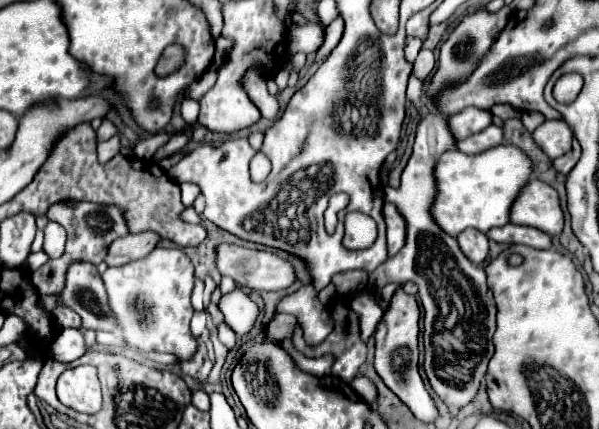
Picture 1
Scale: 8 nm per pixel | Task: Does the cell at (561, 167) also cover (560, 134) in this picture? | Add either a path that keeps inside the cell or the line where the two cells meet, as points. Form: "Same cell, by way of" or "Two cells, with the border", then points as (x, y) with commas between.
Two cells, with the border (553, 160), (563, 157), (566, 153), (568, 153), (568, 151), (571, 151), (574, 137)

